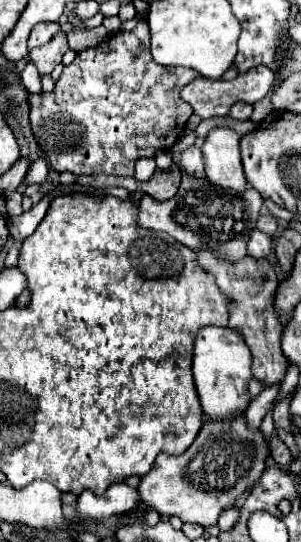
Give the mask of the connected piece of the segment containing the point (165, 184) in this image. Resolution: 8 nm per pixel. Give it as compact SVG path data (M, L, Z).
M171 166L167 170L155 170L153 178L149 182L143 182L143 192L151 198L163 202L177 194L177 188L181 184L181 170L179 166Z

